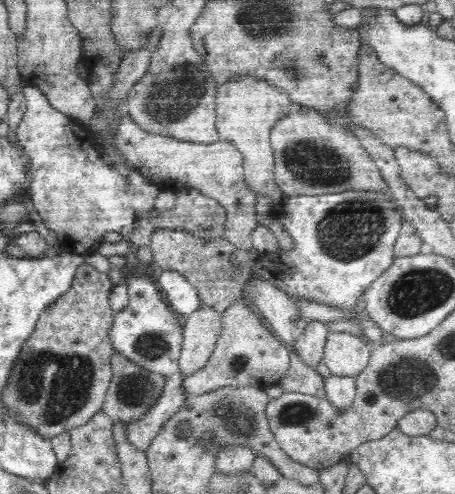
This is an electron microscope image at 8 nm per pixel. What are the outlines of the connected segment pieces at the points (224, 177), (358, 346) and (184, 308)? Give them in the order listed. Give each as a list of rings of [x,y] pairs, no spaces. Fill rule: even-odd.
[[[125,114],[118,124],[118,132],[115,132],[115,148],[128,165],[134,166],[162,191],[176,193],[180,188],[194,188],[222,204],[228,215],[224,226],[225,239],[240,250],[255,250],[251,236],[252,230],[259,225],[254,207],[257,195],[246,185],[243,156],[233,143],[218,140],[202,144],[157,135],[142,130]]]
[[[346,332],[327,336],[323,362],[334,376],[354,376],[366,368],[371,349],[362,340]]]
[[[162,270],[158,286],[164,292],[169,307],[183,318],[202,306],[197,288],[194,288],[179,272]]]

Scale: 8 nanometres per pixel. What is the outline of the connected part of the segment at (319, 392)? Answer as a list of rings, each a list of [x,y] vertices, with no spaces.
[[[292,350],[289,356],[289,369],[286,376],[279,380],[278,384],[285,392],[300,392],[318,398],[325,398],[325,378],[314,368],[304,364],[300,357]]]

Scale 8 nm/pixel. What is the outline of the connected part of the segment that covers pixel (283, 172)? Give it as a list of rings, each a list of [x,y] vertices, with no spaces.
[[[297,105],[296,110],[273,127],[269,139],[274,153],[274,180],[287,197],[348,190],[391,193],[359,139],[314,108]]]

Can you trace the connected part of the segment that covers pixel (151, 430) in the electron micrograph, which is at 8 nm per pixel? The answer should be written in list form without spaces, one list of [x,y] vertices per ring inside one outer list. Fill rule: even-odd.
[[[180,370],[176,371],[166,381],[162,396],[148,408],[148,412],[142,418],[132,422],[122,422],[122,425],[126,427],[124,430],[126,441],[140,451],[145,451],[150,446],[163,424],[186,404],[189,396],[182,387],[184,377]]]

